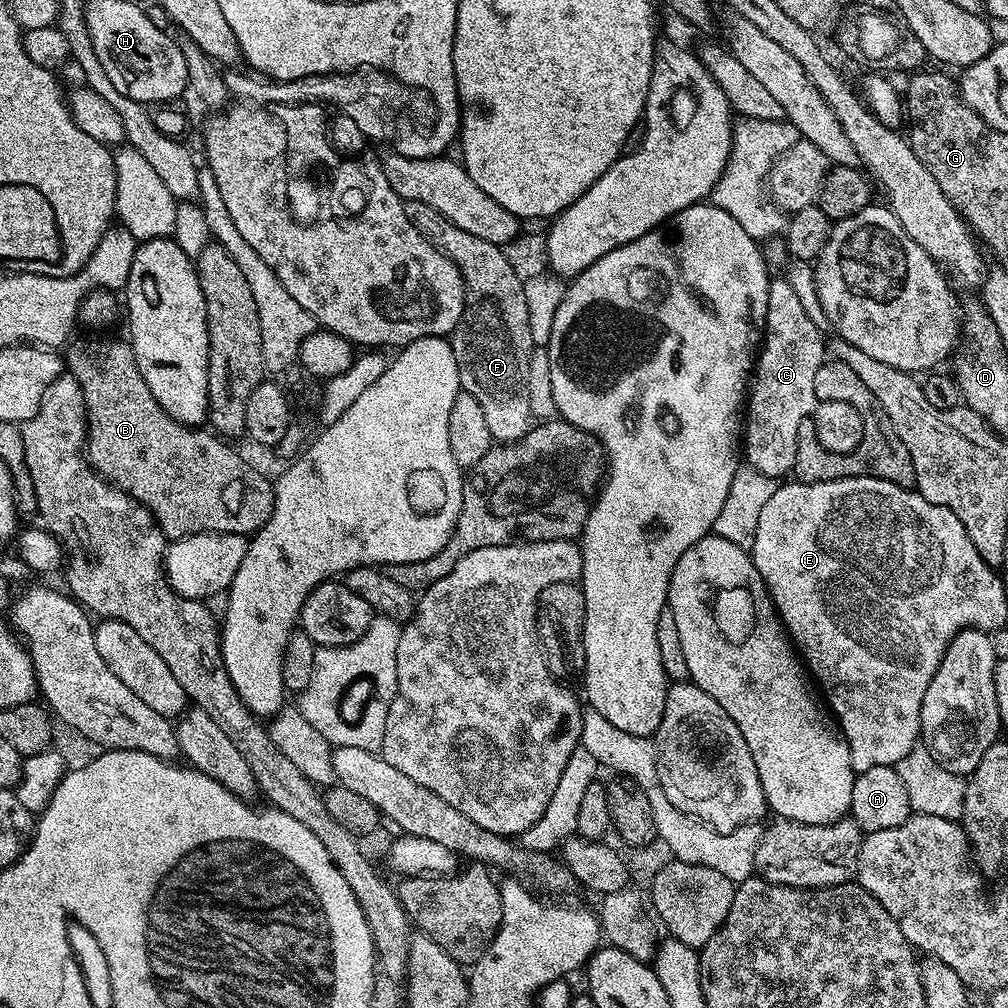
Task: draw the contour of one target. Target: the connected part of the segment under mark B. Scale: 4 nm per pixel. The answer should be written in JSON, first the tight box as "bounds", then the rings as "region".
{"bounds":[62,339,276,541],"region":[[[73,339],[67,345],[66,351],[68,353],[65,351],[62,359],[67,371],[78,382],[78,386],[82,386],[82,398],[84,399],[86,414],[88,415],[86,455],[88,463],[92,465],[92,468],[99,476],[103,476],[109,484],[115,484],[126,495],[132,496],[141,506],[148,509],[148,513],[156,519],[156,525],[164,531],[165,537],[169,541],[181,540],[184,536],[193,536],[199,532],[225,532],[226,534],[248,536],[264,527],[264,523],[271,518],[272,511],[274,510],[274,494],[276,493],[276,489],[271,479],[263,477],[253,467],[242,462],[237,449],[233,445],[228,445],[231,443],[225,442],[215,431],[207,430],[208,432],[203,432],[205,430],[203,427],[179,424],[174,418],[170,418],[170,414],[166,414],[166,410],[162,410],[162,406],[158,406],[154,394],[150,394],[150,386],[146,386],[146,378],[142,378],[142,370],[138,370],[138,362],[132,353],[132,345],[127,339],[75,340]]]}

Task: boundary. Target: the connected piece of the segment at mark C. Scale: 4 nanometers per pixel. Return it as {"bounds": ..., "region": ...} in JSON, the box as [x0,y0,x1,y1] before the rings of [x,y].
{"bounds":[742,279,826,478],"region":[[[773,279],[768,286],[766,322],[754,360],[754,375],[746,396],[746,419],[742,424],[742,456],[748,459],[747,467],[773,478],[784,478],[791,473],[798,450],[798,426],[813,415],[812,407],[817,407],[814,377],[825,359],[826,340],[824,344],[795,286],[788,280]]]}

